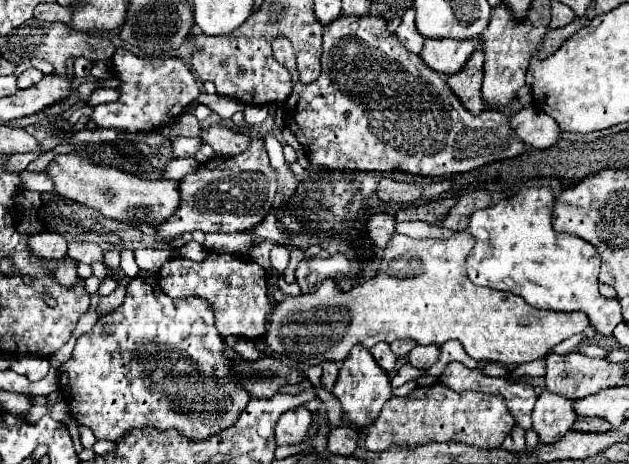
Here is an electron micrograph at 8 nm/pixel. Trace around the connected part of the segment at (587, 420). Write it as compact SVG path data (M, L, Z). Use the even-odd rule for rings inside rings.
M577 417L577 421L573 423L573 429L583 433L601 433L601 431L607 431L609 427L611 425L601 417Z

